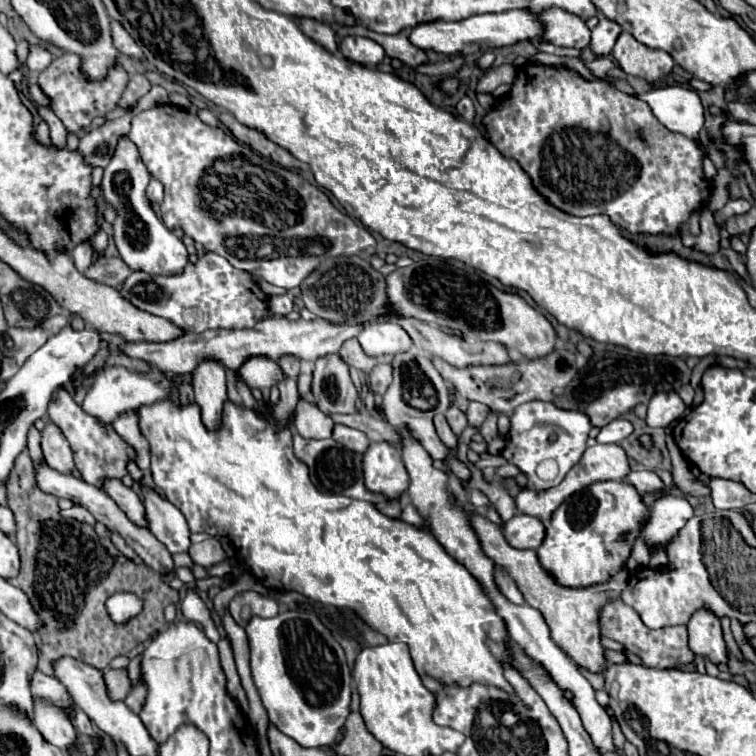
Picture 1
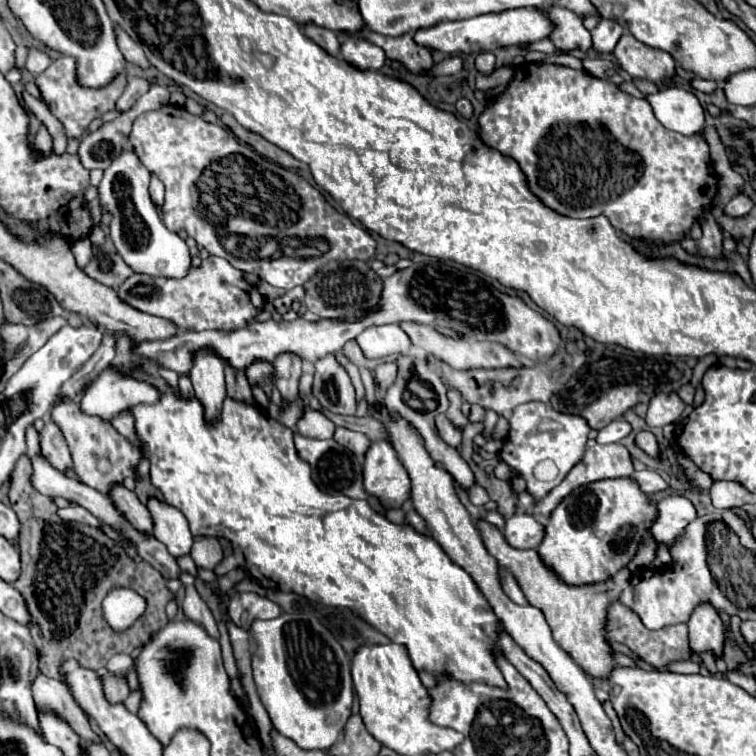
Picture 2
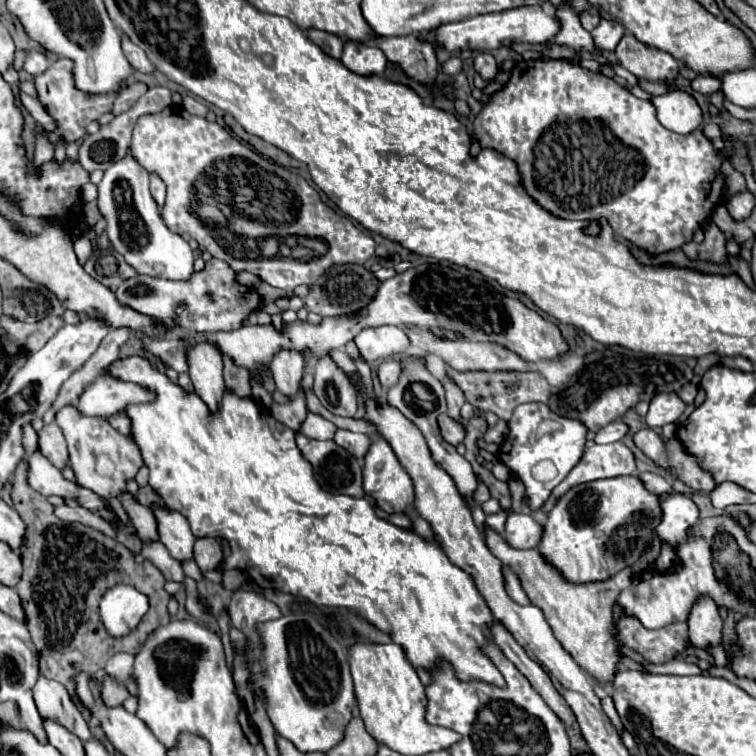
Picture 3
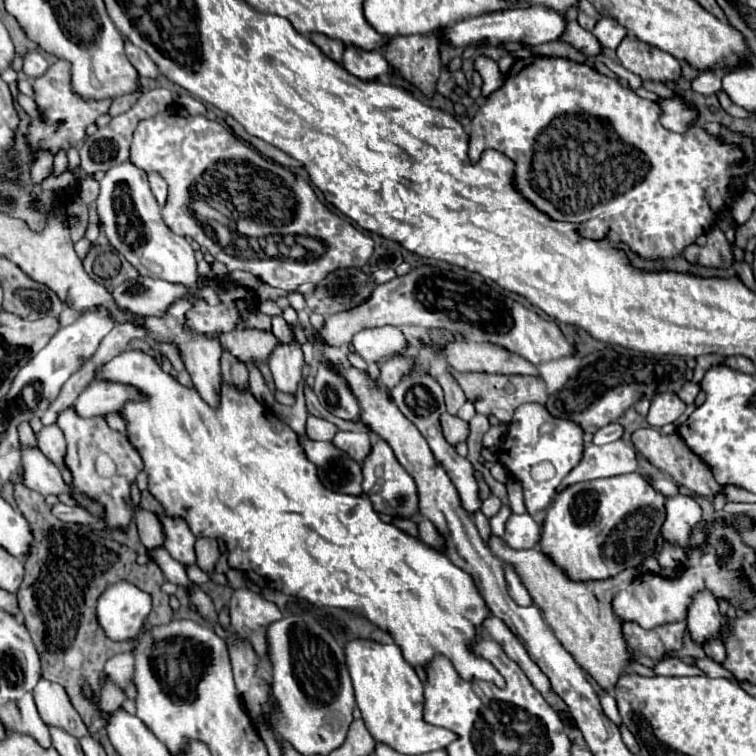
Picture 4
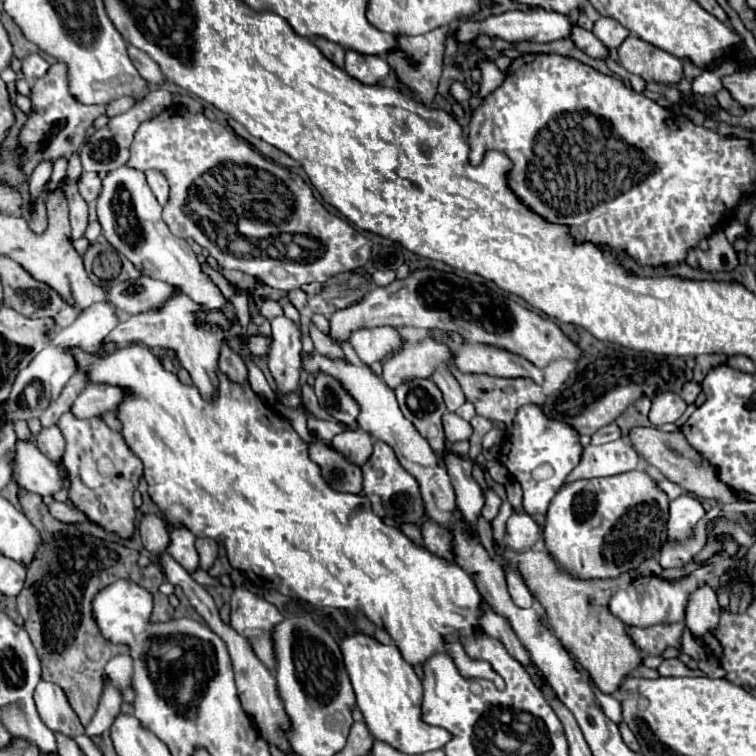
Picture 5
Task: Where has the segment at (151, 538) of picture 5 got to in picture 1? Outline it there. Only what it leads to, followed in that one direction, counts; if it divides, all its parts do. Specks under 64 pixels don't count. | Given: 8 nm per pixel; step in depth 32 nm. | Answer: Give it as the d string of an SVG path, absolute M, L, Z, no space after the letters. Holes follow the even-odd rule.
M106 480L106 484L102 484L102 490L126 512L132 522L138 526L148 526L144 518L144 504L128 486L124 486L120 480Z

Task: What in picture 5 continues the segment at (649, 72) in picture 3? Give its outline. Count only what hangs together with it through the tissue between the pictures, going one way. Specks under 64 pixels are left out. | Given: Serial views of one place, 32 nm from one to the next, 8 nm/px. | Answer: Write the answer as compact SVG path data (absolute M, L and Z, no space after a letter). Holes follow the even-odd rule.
M630 34L618 48L620 64L632 72L642 76L646 82L658 84L676 84L682 78L682 64L676 56L640 40Z

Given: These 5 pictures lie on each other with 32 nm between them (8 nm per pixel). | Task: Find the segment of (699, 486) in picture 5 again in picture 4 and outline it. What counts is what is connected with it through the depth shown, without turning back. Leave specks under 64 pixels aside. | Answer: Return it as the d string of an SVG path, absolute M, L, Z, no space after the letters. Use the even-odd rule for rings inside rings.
M640 428L632 434L632 442L636 446L638 452L642 452L650 464L654 464L656 468L660 468L662 472L670 474L674 482L686 486L688 490L692 490L694 494L700 494L700 496L708 496L712 498L716 492L720 492L720 484L716 484L712 472L708 470L708 466L684 444L684 440L678 436L678 434L670 434L670 436L664 436L660 432L656 432L654 428Z

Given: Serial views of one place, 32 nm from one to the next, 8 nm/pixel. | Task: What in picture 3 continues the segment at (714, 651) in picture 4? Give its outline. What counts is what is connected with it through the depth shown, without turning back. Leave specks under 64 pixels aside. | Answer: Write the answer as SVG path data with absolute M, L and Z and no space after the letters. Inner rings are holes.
M722 644L715 647L707 648L706 651L713 657L714 663L717 666L719 667L727 666L727 657Z

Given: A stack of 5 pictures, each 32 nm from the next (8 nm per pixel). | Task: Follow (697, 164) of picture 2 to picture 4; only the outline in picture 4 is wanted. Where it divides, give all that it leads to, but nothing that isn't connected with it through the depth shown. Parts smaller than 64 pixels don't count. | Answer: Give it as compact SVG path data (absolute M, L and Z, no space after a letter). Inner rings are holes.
M532 56L532 58L522 58L516 60L504 86L500 90L496 90L494 94L490 94L484 102L484 106L476 112L474 120L472 120L472 132L470 132L470 160L478 162L480 154L488 148L498 150L502 154L506 154L514 164L516 164L516 188L544 214L548 214L554 220L562 220L562 222L580 222L580 234L584 238L594 238L600 240L606 234L610 236L610 240L614 244L628 244L632 252L640 254L646 260L658 260L658 258L670 258L674 254L682 254L684 248L688 244L692 244L696 240L696 236L704 234L716 220L716 214L724 208L724 204L728 206L732 202L732 198L736 196L732 192L732 180L736 176L744 178L746 176L746 168L738 166L738 162L742 160L742 152L736 146L728 146L722 144L718 138L706 134L706 130L694 126L690 128L686 134L676 134L666 130L660 124L660 108L656 106L656 102L652 100L644 100L638 98L630 88L620 86L618 80L608 78L584 64L566 60L566 58L546 58L546 56Z

